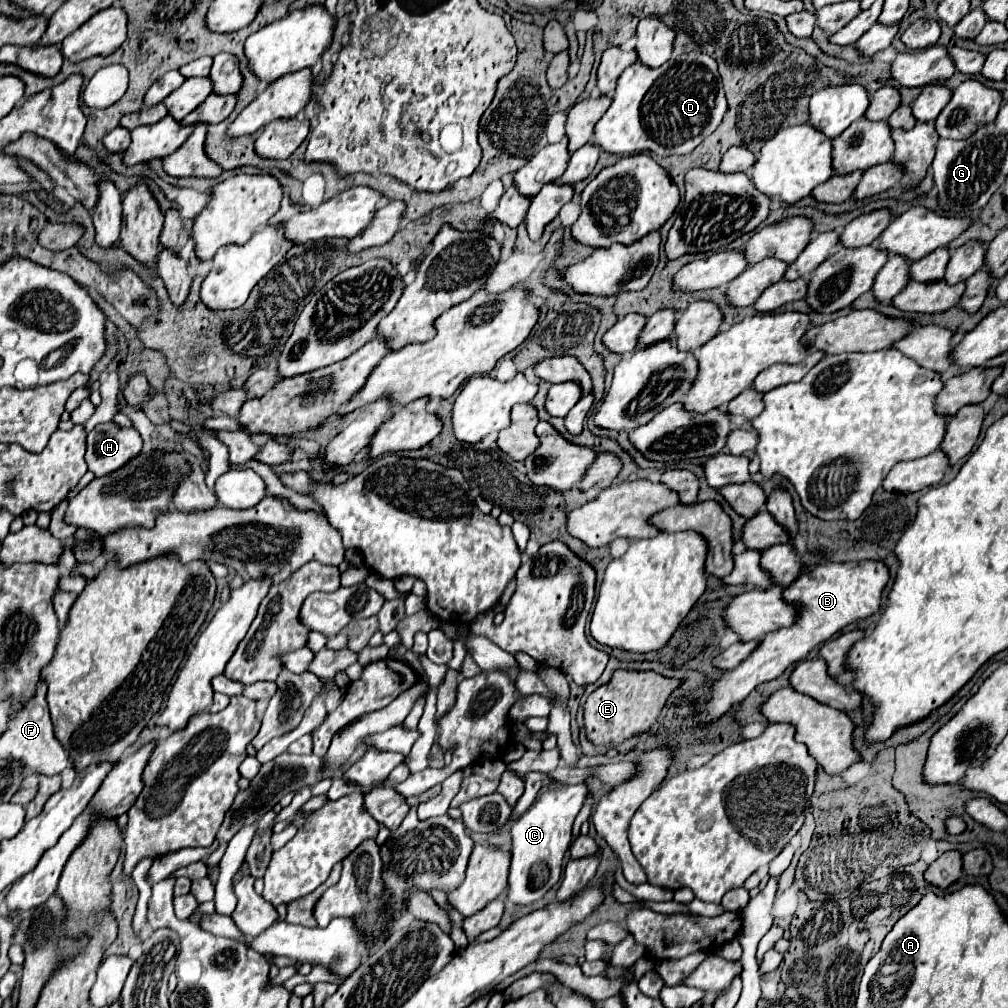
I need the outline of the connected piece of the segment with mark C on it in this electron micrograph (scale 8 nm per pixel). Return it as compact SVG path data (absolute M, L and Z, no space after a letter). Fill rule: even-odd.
M587 784L567 786L563 790L559 790L559 788L549 790L549 792L541 794L541 798L521 818L517 818L513 822L513 826L511 826L513 860L511 860L511 874L509 874L509 888L507 888L509 902L513 902L517 906L533 904L535 900L543 898L547 894L547 890L559 882L561 868L563 868L563 856L571 842L571 826L583 806L587 790L589 790ZM541 864L547 866L547 878L533 880L537 876L533 872Z

